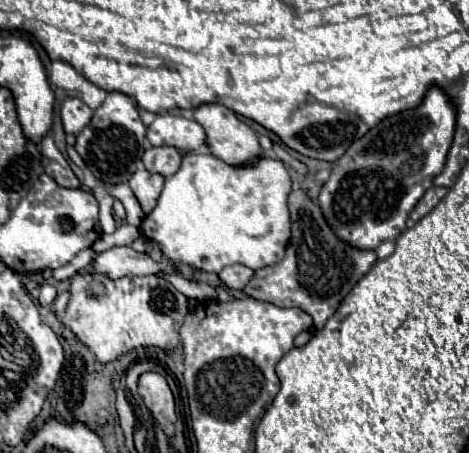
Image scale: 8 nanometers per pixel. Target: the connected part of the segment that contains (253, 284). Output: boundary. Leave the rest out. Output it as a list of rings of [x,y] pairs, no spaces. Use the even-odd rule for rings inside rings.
[[[292,191],[288,207],[292,229],[298,229],[298,233],[294,233],[292,243],[286,249],[286,257],[276,265],[258,269],[244,291],[258,301],[268,301],[278,307],[300,307],[312,315],[314,327],[322,329],[328,317],[334,315],[342,297],[348,295],[352,285],[356,285],[356,281],[360,281],[360,277],[364,277],[364,273],[374,265],[376,253],[360,251],[340,241],[332,229],[328,229],[316,201],[312,201],[304,191]]]

